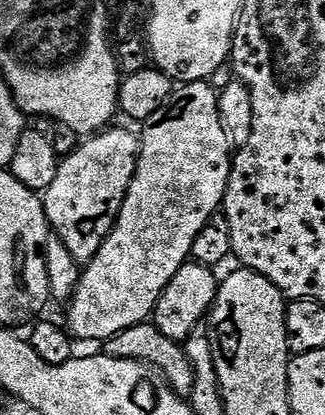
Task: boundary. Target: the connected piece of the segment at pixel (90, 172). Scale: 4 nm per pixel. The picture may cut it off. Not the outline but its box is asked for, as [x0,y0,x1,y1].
[42,125,140,265]

